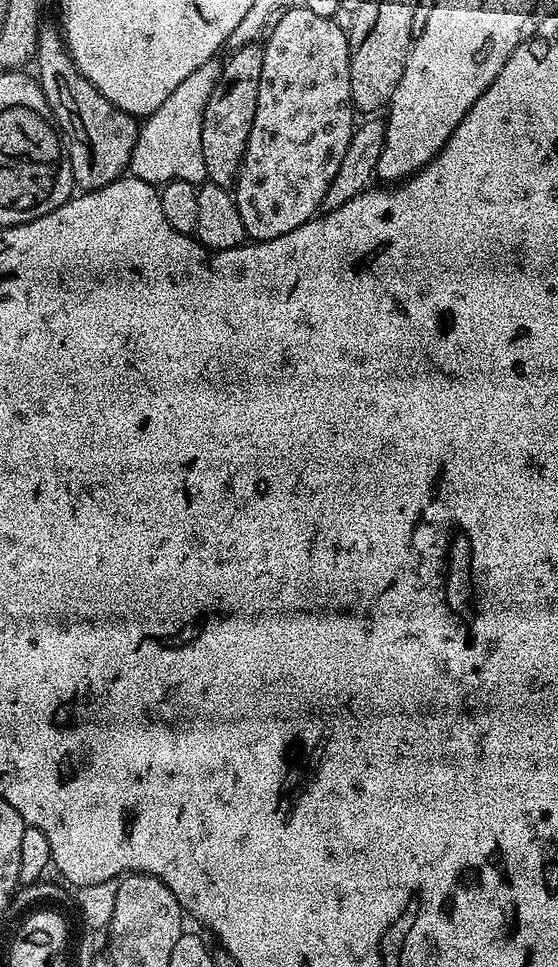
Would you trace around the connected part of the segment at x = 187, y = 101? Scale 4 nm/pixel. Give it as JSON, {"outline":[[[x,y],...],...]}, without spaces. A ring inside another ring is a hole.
{"outline":[[[200,69],[194,70],[170,94],[158,110],[149,115],[139,127],[136,136],[135,148],[131,154],[129,164],[129,173],[136,176],[140,181],[147,184],[163,186],[170,181],[182,180],[200,186],[207,181],[205,160],[203,158],[202,148],[202,122],[206,104],[209,102],[209,96],[200,96]]]}

